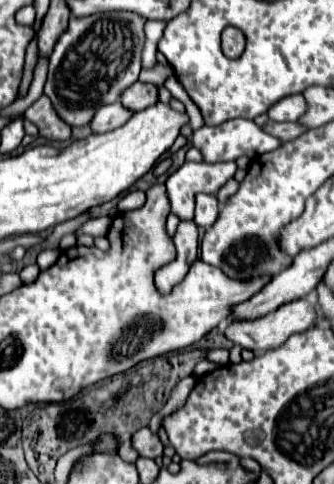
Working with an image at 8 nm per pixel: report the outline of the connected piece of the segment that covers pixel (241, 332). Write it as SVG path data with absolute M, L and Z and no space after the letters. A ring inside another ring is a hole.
M295 299L295 301L289 301L289 303L281 305L279 309L271 311L271 313L259 317L259 319L251 319L251 321L247 321L247 319L233 319L233 321L229 321L229 325L225 327L225 337L229 341L233 341L235 345L241 345L243 349L259 353L259 351L267 351L271 347L279 347L289 335L301 333L307 327L311 327L315 323L315 319L317 319L315 307L309 301L305 301L305 299Z

